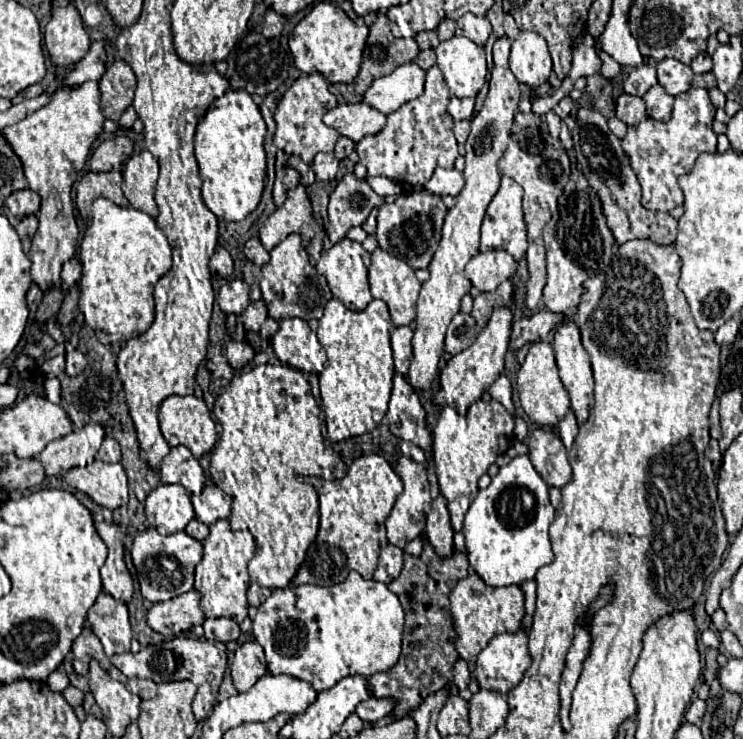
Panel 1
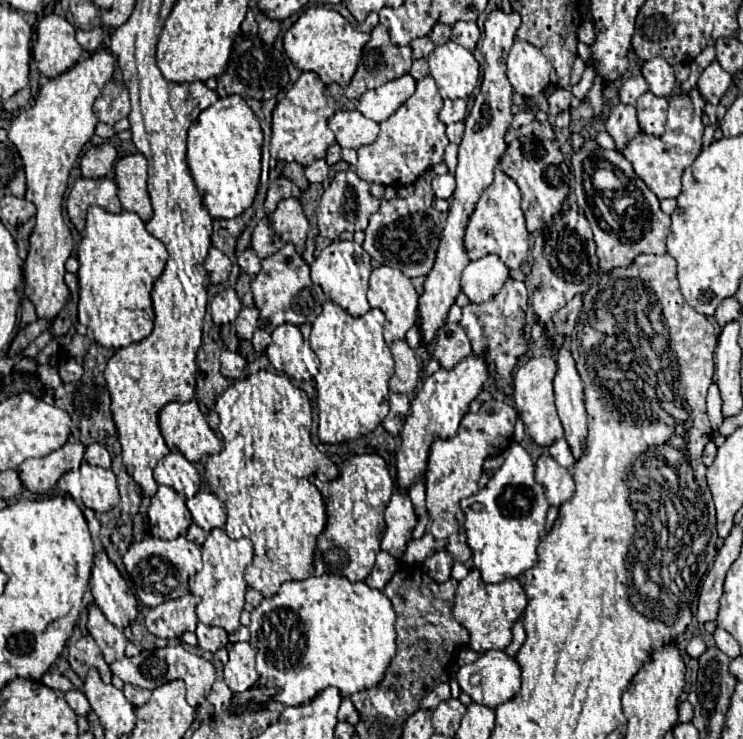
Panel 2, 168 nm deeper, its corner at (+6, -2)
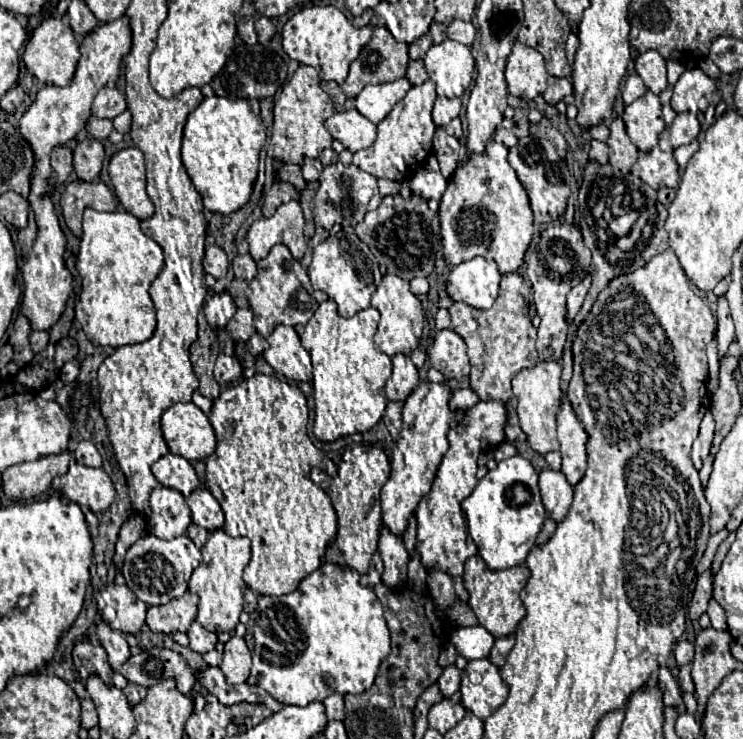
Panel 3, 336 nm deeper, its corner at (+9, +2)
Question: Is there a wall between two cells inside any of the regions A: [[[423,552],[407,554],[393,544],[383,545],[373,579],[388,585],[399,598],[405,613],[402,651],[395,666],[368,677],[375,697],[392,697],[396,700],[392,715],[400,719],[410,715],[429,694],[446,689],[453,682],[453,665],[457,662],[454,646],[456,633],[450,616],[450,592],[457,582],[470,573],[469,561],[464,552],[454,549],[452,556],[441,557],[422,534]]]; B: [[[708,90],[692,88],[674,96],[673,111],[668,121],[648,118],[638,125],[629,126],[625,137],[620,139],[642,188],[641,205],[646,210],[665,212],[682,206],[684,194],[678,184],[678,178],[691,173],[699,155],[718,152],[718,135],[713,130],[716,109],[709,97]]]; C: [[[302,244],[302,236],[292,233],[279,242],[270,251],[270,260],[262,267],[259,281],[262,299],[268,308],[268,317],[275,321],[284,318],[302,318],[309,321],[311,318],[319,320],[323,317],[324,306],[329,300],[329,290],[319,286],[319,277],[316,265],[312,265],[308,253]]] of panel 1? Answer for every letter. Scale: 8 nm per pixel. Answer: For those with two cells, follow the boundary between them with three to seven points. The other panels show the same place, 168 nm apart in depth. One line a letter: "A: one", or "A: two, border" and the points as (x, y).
A: two, border (404, 552), (402, 554), (403, 565), (400, 572), (388, 585)
B: one
C: one

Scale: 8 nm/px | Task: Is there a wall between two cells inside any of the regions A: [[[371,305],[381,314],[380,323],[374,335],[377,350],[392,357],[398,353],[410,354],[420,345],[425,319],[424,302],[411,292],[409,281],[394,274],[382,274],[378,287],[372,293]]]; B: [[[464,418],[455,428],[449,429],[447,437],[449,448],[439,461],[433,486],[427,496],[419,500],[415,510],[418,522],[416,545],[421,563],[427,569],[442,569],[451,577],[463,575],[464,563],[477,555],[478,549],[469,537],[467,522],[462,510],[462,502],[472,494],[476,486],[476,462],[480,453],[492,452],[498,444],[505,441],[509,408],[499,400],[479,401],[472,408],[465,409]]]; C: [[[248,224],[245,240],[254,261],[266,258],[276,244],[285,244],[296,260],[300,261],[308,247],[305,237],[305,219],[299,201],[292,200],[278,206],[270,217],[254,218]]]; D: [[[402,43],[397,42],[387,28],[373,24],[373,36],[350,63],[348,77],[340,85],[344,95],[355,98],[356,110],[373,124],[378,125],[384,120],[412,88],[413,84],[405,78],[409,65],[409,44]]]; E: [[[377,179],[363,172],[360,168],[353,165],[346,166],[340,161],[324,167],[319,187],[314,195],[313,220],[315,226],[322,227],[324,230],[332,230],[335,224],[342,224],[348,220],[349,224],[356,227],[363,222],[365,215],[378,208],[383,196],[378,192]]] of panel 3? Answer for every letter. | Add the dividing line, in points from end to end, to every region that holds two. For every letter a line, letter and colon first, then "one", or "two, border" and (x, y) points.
A: one
B: one
C: one
D: two, border (404, 77), (383, 83), (368, 83), (354, 97)
E: one

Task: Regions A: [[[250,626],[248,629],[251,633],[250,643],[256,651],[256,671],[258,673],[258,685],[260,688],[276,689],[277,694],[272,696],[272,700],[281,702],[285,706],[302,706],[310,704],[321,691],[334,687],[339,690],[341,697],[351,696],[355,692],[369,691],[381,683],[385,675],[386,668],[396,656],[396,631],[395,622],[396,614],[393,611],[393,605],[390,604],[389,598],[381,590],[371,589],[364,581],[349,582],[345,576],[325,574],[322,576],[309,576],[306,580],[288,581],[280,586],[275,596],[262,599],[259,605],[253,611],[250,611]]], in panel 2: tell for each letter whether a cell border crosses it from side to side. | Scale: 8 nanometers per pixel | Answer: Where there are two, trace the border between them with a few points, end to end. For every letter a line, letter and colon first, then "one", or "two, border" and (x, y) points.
A: one

